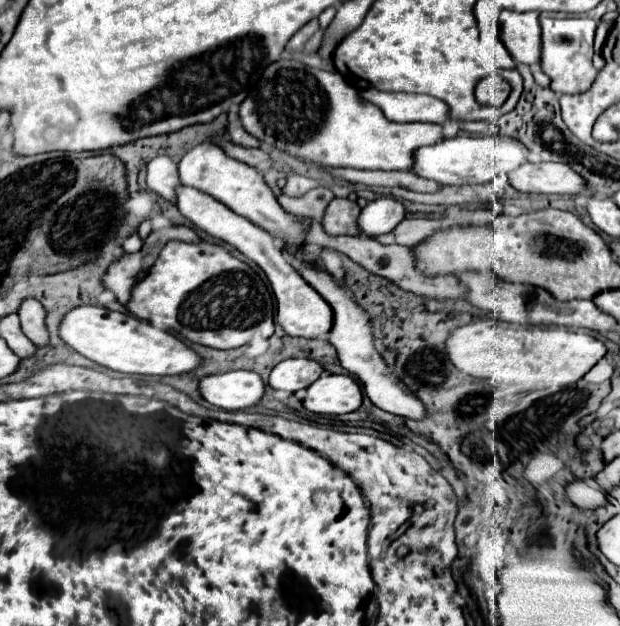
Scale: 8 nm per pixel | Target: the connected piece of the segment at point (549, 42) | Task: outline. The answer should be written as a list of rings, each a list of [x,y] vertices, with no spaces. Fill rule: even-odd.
[[[566,18],[566,20],[542,20],[542,62],[540,68],[552,80],[552,90],[560,94],[586,92],[598,74],[592,66],[592,42],[596,32],[596,20],[592,18]]]

